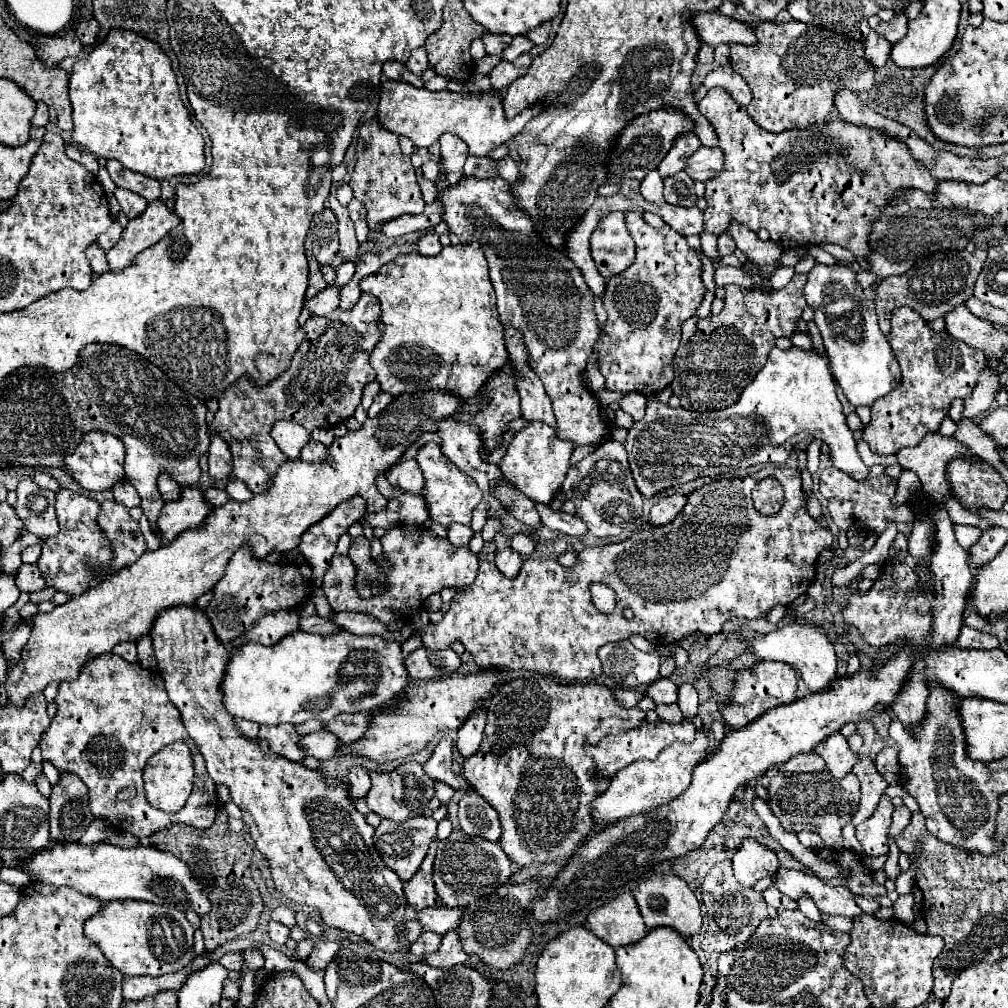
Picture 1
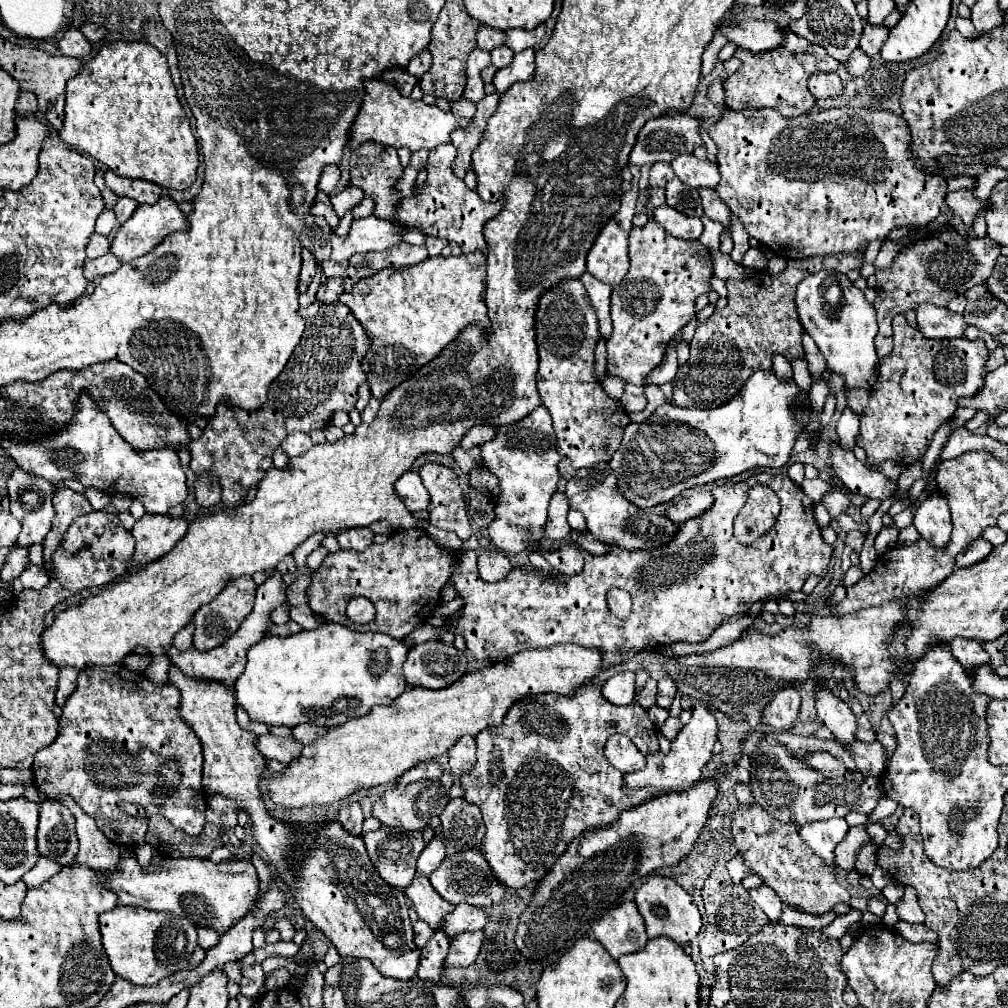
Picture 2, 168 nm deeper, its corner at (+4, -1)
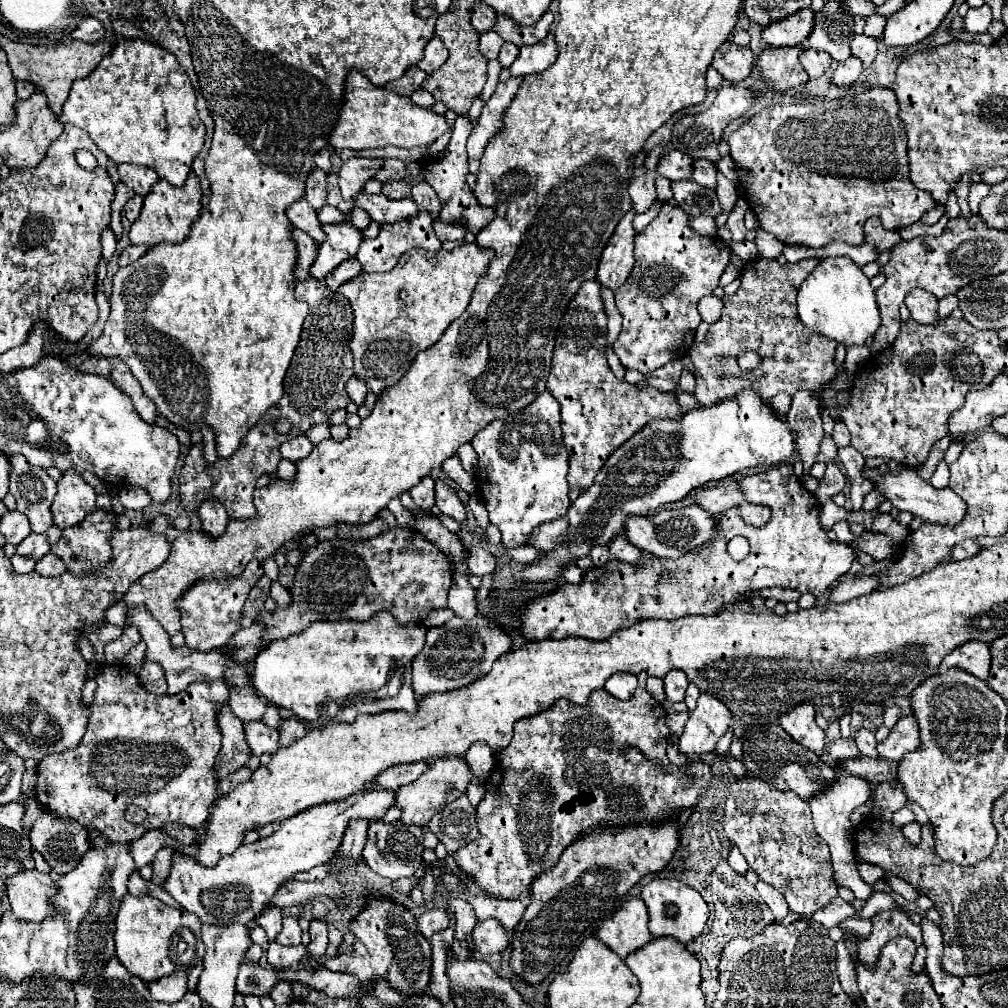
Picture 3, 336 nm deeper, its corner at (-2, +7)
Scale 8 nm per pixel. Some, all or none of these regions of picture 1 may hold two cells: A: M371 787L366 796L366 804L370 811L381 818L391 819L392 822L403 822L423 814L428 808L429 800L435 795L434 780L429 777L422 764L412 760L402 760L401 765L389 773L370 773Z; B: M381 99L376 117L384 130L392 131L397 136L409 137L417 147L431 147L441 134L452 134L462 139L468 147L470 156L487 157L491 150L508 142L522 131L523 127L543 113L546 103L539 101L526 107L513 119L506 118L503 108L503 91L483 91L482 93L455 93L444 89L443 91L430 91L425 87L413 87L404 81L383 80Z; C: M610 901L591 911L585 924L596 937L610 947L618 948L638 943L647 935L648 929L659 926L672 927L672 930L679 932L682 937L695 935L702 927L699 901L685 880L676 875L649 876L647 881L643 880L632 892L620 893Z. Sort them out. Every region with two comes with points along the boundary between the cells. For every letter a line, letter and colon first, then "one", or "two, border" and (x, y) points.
A: one
B: one
C: two, border (632, 892), (631, 894), (642, 921), (648, 928)

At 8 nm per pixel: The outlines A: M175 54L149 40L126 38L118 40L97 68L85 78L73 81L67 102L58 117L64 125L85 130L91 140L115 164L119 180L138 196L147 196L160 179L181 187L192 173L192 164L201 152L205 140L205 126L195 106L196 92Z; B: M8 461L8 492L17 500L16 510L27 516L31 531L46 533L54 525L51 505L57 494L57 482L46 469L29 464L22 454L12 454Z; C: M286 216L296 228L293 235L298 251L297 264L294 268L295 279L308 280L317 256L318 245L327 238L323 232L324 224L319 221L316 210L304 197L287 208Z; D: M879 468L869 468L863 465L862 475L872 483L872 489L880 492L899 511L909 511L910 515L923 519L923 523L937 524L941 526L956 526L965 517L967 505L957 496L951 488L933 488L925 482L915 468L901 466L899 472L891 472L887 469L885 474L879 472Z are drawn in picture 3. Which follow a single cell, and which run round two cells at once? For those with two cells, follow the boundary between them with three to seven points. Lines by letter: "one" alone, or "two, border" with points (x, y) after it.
A: two, border (117, 165), (123, 162), (146, 165), (160, 178)
B: one
C: two, border (296, 229), (304, 231), (317, 245)
D: one

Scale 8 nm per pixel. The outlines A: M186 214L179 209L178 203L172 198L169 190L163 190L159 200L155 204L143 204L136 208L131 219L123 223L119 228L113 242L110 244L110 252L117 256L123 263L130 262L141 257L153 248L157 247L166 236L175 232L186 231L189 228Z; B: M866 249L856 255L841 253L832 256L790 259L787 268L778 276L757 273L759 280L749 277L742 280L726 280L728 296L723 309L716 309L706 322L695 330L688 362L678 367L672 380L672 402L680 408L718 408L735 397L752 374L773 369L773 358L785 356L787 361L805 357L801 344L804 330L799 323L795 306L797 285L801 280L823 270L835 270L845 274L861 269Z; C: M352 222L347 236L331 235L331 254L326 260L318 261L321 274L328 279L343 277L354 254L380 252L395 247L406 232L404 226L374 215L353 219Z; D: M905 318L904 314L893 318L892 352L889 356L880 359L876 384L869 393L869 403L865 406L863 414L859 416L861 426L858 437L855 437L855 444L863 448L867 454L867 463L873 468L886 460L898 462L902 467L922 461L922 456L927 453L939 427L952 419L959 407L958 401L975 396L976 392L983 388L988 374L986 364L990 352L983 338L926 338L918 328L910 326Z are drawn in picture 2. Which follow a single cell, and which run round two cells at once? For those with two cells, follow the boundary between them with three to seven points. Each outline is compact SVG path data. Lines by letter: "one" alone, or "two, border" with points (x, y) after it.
A: one
B: one
C: one
D: one

